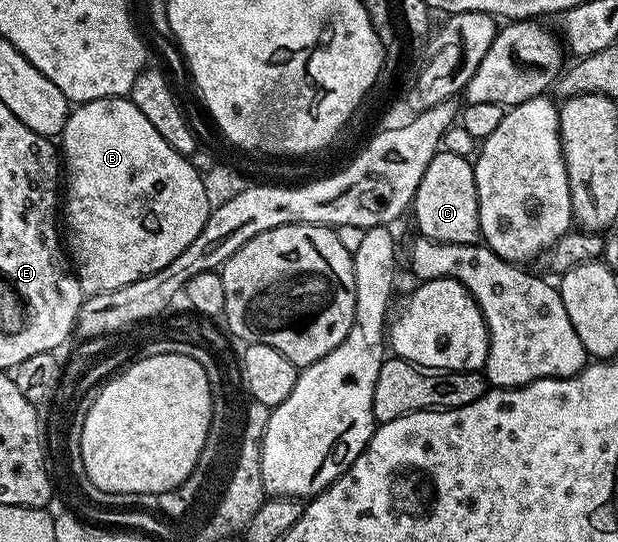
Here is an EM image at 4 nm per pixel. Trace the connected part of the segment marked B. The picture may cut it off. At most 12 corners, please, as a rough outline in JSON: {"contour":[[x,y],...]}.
{"contour":[[129,97],[59,138],[82,294],[167,267],[211,210]]}

